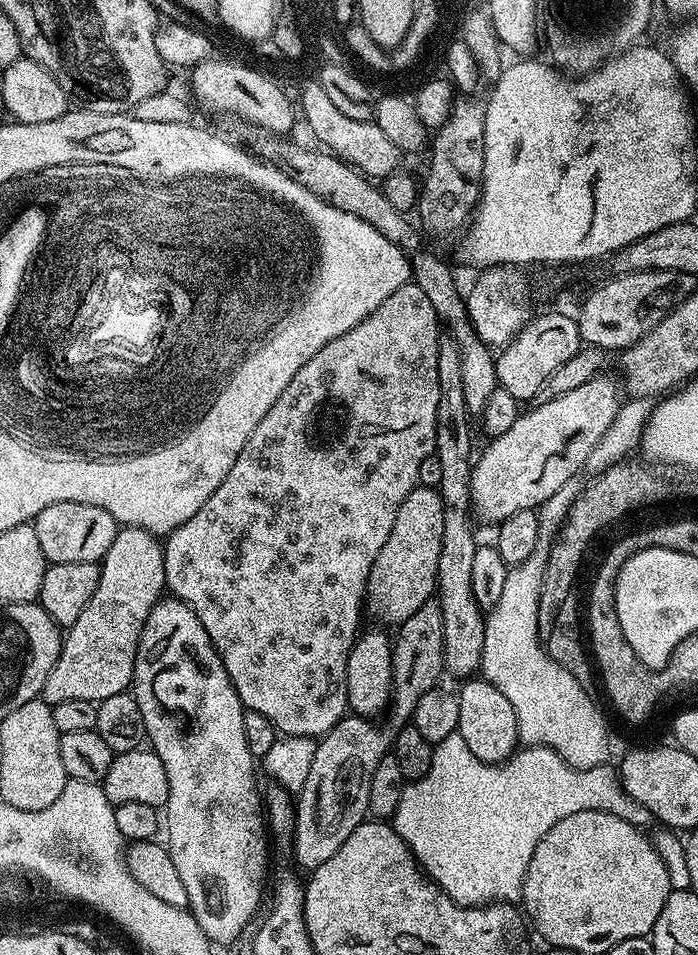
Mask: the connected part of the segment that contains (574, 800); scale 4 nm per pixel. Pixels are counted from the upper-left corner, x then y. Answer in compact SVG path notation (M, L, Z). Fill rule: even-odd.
M459 730L453 734L450 747L452 747L452 776L440 776L436 780L436 771L440 768L440 760L433 758L422 776L417 780L405 783L401 787L400 801L394 813L394 827L406 842L406 846L412 852L412 857L419 864L421 872L429 877L432 883L440 887L456 904L479 906L481 904L519 901L524 895L524 875L530 866L530 858L534 858L534 849L538 847L538 842L542 842L542 838L546 838L546 830L550 830L550 826L558 826L558 822L562 822L562 818L566 818L570 814L578 814L582 810L598 810L599 812L614 814L637 826L653 823L654 817L650 814L650 810L646 810L646 806L634 802L634 798L630 798L630 794L626 794L626 790L620 784L620 777L615 767L572 768L562 757L554 754L554 750L529 748L527 746L513 752L507 760L501 760L499 764L487 764L478 758L474 758L474 754L470 754L470 746L466 746L462 742L462 734Z

